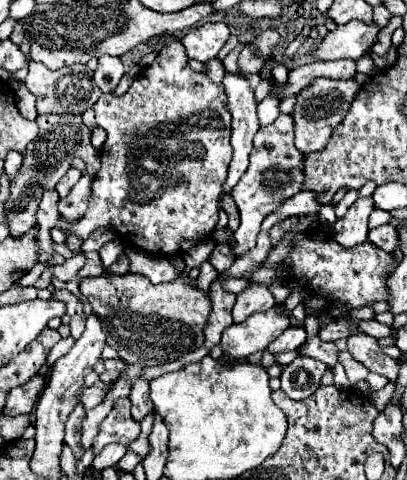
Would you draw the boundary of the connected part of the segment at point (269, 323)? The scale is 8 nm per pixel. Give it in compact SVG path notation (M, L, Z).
M275 308L253 314L241 324L231 324L221 338L223 356L229 360L243 360L259 350L263 352L289 324L289 316Z

